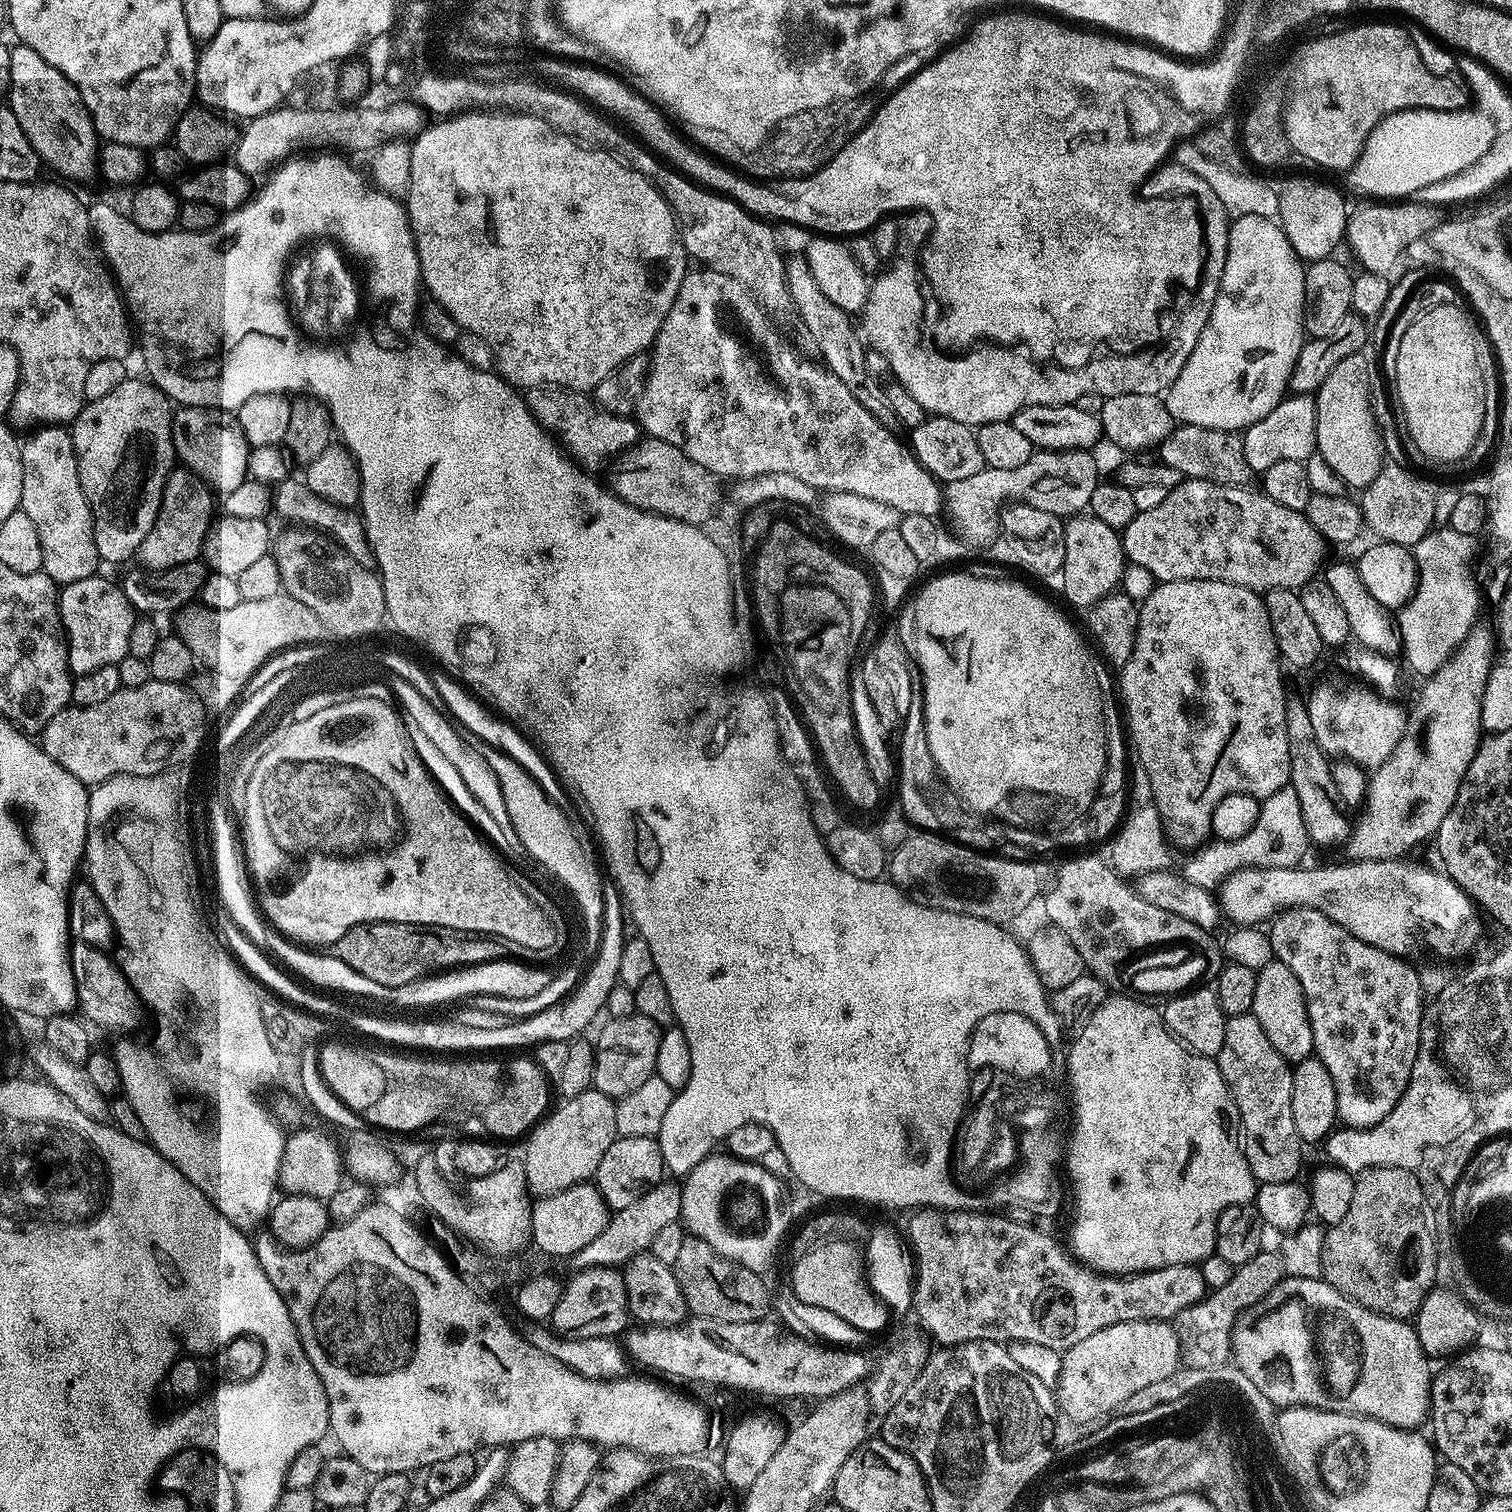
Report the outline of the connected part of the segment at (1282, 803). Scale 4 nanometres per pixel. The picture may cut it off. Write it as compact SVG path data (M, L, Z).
M1289 786L1272 796L1263 797L1258 822L1254 822L1254 830L1250 830L1246 838L1209 843L1189 862L1188 869L1183 869L1182 875L1198 886L1216 890L1230 873L1237 872L1240 868L1297 867L1303 861L1300 859L1304 856L1304 847L1309 847L1309 844L1308 831L1302 822L1302 810L1298 806L1298 794L1294 794Z

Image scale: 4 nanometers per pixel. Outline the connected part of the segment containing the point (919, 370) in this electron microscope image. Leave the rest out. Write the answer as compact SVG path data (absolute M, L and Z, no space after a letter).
M1172 162L1165 163L1152 175L1147 176L1140 183L1139 195L1145 200L1154 198L1161 191L1160 184L1166 183L1167 180L1172 184L1185 184L1189 188L1185 189L1194 197L1202 213L1203 255L1206 262L1206 278L1209 282L1195 295L1195 304L1186 314L1186 319L1167 329L1161 348L1149 346L1127 354L1100 354L1089 360L1084 368L1045 366L1035 359L1032 361L1019 356L1016 353L1019 351L1012 346L980 346L959 358L945 354L931 343L924 344L924 336L920 333L920 327L924 324L924 296L920 293L918 264L913 257L911 260L908 256L900 255L891 261L892 268L885 267L871 281L868 295L862 305L862 315L859 317L861 320L858 320L863 339L870 345L871 351L886 358L887 371L892 372L894 379L906 386L910 394L914 394L915 401L918 402L918 406L924 408L925 413L954 418L954 422L973 426L1011 420L1014 414L1018 414L1018 410L1026 406L1076 405L1082 394L1102 394L1107 398L1118 394L1160 396L1167 393L1174 378L1182 374L1186 358L1194 354L1194 346L1198 346L1198 338L1210 318L1216 289L1211 281L1222 270L1226 270L1230 223L1228 212L1210 186L1198 174L1177 167Z

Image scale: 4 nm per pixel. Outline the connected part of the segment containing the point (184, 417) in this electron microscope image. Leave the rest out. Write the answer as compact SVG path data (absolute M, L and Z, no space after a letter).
M177 407L172 414L172 441L179 463L188 471L200 477L209 489L216 494L227 494L238 490L244 480L249 479L248 475L248 454L250 445L248 439L242 434L239 426L230 425L224 421L225 413L210 408L186 408Z

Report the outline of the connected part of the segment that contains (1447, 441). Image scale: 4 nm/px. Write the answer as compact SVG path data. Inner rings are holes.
M1459 303L1455 304L1439 304L1433 308L1428 308L1422 313L1415 322L1410 326L1410 330L1406 330L1406 334L1402 334L1402 342L1395 345L1396 351L1396 397L1395 399L1402 406L1404 411L1404 421L1408 427L1410 438L1414 438L1414 446L1418 446L1421 457L1432 460L1441 460L1444 464L1455 465L1459 462L1468 451L1476 444L1476 439L1479 437L1479 432L1482 430L1483 415L1485 413L1486 390L1483 388L1482 371L1478 370L1478 362L1476 361L1478 355L1478 337L1472 333L1473 317L1469 315L1463 307L1460 309Z

